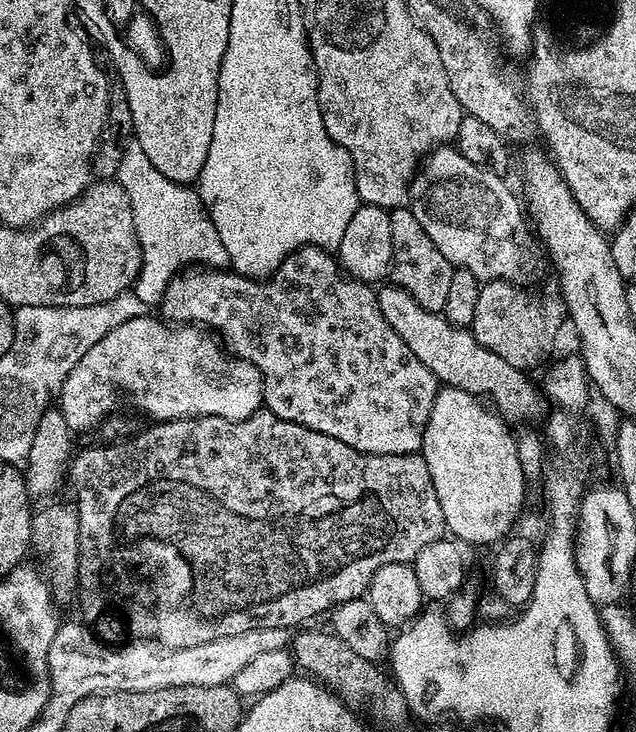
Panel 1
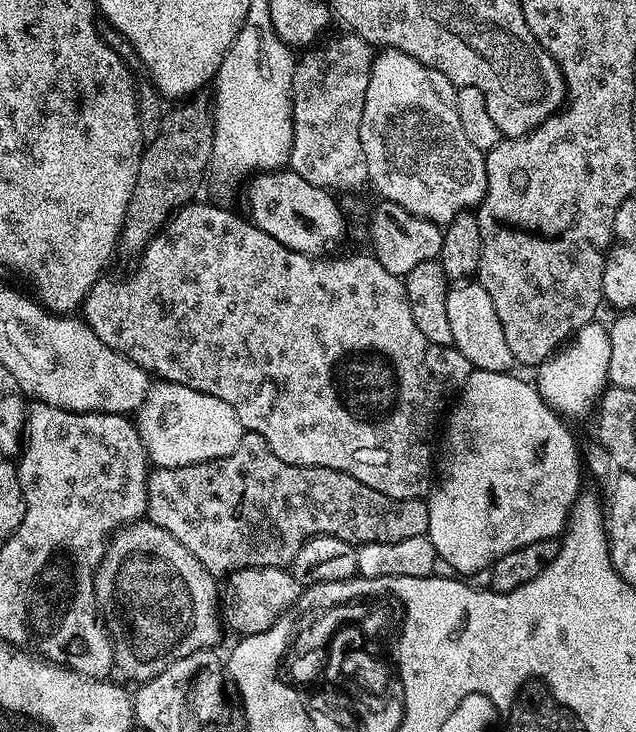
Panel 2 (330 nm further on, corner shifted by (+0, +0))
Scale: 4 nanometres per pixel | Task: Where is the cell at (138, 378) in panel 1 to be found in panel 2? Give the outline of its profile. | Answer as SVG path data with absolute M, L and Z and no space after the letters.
M156 382L149 387L142 406L134 413L134 423L149 461L158 468L177 468L226 458L238 450L238 442L242 442L246 431L242 422L238 422L238 414L234 414L234 406L222 402L222 398L167 382Z

